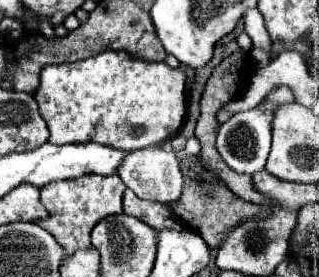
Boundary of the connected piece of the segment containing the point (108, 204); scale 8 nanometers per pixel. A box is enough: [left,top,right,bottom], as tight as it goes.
[36,176,124,258]

